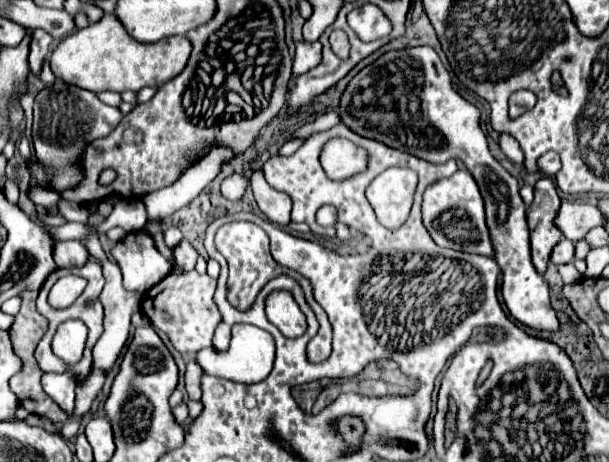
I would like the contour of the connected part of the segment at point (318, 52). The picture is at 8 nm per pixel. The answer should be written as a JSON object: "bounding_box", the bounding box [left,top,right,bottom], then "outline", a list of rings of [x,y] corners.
{"bounding_box":[292,40,322,78],"outline":[[[306,40],[296,42],[296,58],[294,58],[292,78],[298,76],[300,72],[310,70],[310,66],[314,68],[320,60],[322,60],[322,44],[318,40],[316,42],[306,42]]]}

